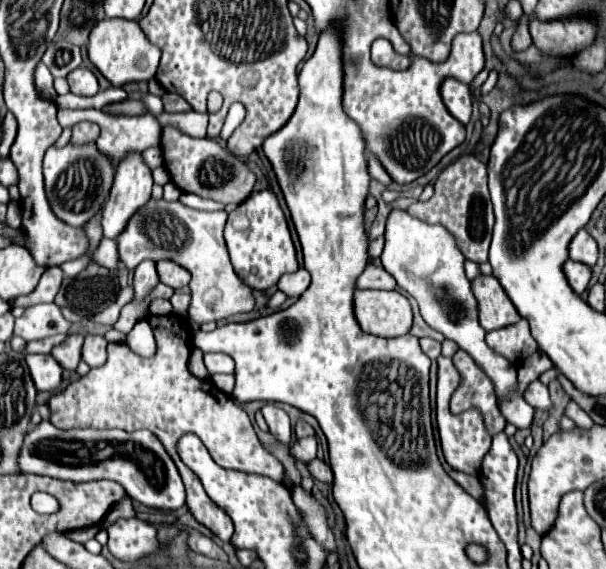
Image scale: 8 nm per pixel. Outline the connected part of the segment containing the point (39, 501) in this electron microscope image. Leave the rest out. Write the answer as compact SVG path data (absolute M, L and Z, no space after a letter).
M36 492L31 497L31 506L38 513L56 513L58 511L57 499L44 492Z

